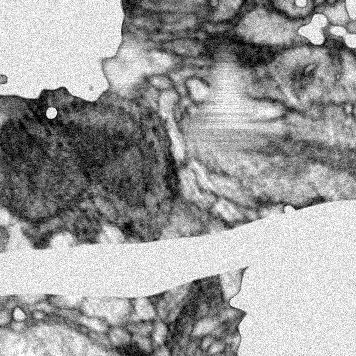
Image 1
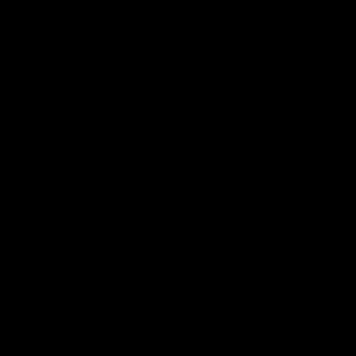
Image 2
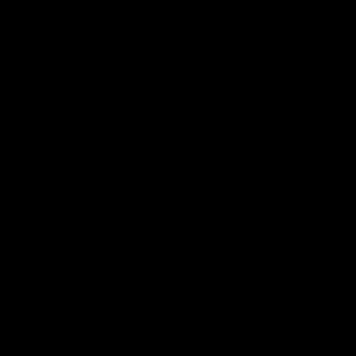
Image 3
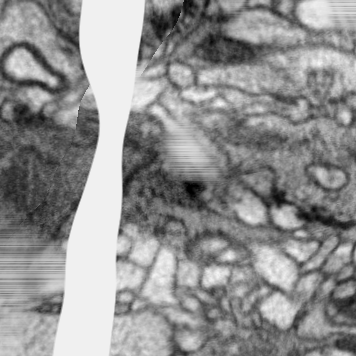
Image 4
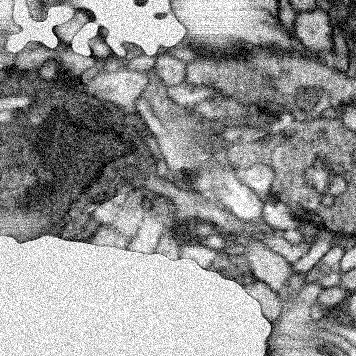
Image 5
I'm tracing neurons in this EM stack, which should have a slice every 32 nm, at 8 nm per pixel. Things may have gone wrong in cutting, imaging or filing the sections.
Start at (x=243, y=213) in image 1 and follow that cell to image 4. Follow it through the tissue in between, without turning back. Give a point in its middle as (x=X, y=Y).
(x=250, y=209)

